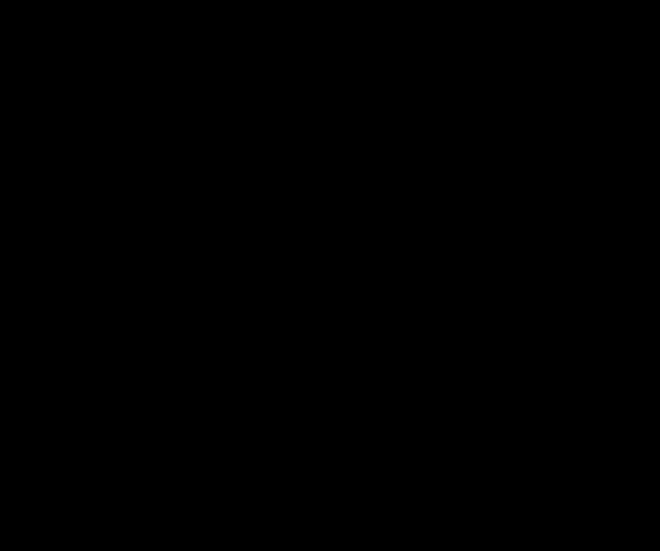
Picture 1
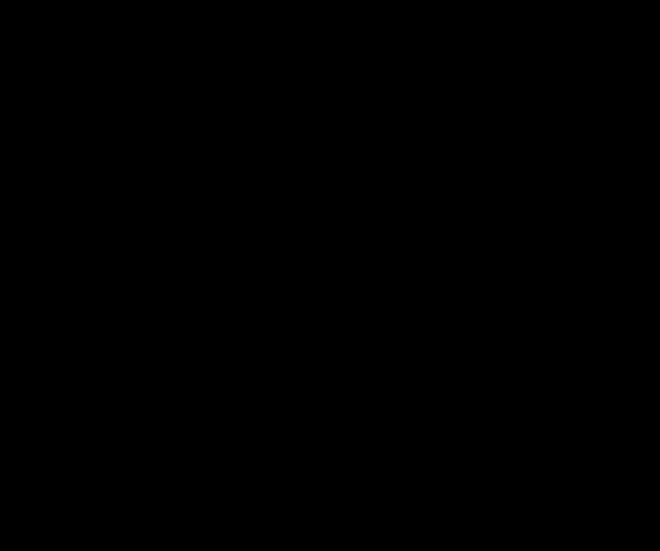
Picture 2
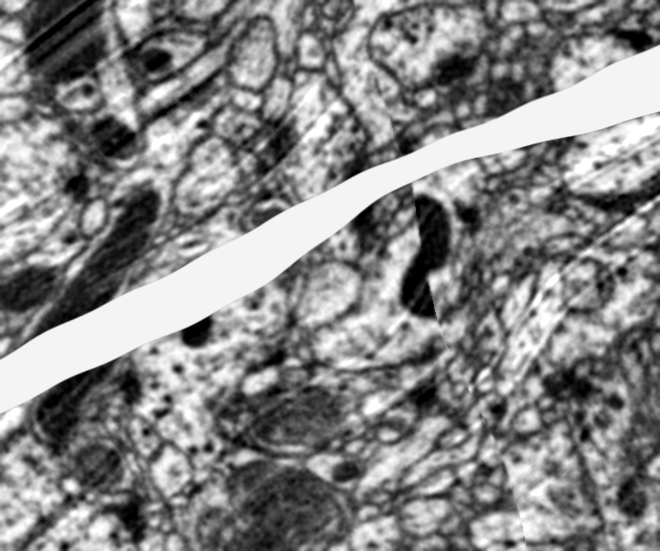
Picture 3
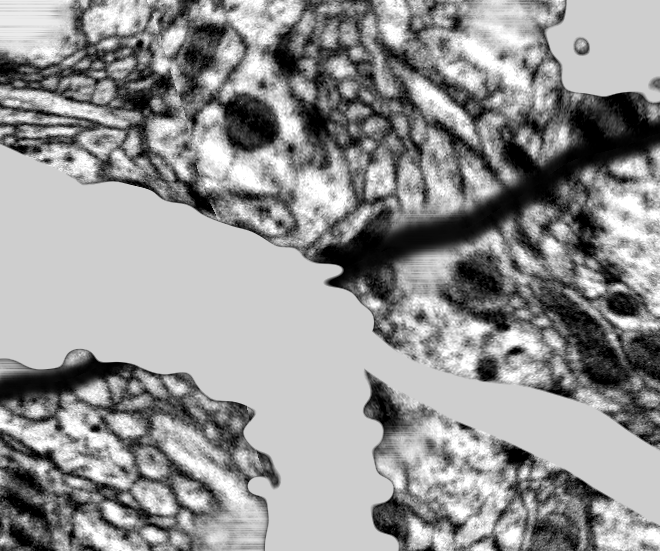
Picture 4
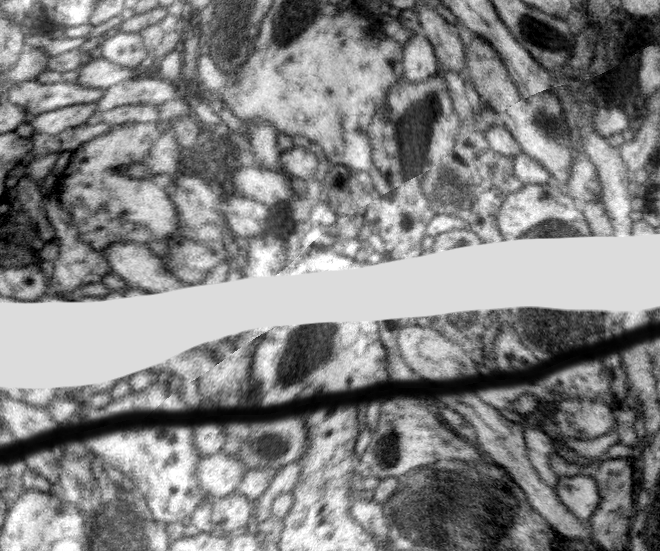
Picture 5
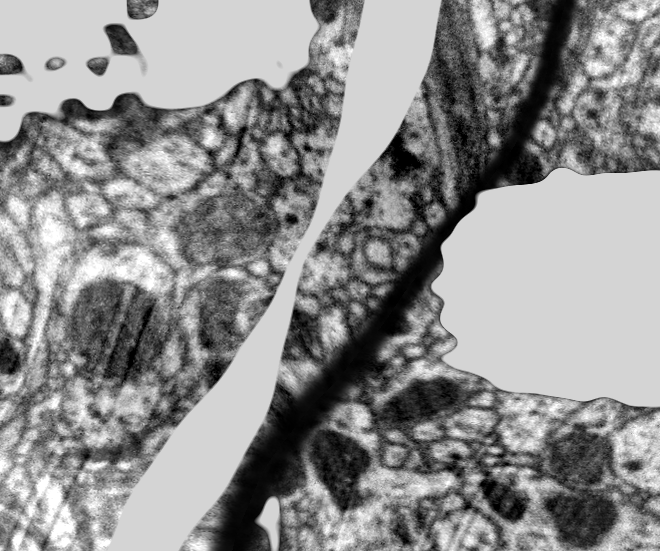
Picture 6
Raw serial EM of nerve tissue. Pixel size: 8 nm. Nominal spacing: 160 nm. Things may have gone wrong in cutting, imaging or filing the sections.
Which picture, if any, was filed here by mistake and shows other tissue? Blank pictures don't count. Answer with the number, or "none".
none

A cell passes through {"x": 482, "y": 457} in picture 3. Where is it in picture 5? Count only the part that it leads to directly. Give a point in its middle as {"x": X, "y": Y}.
{"x": 229, "y": 513}

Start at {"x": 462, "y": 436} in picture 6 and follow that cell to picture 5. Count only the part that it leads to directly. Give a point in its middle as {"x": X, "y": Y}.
{"x": 221, "y": 476}

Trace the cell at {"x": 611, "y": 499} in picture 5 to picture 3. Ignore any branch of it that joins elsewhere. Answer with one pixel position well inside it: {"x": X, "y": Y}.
{"x": 144, "y": 437}

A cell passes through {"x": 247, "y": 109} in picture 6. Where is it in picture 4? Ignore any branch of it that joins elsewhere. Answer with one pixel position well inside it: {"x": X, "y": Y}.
{"x": 410, "y": 186}

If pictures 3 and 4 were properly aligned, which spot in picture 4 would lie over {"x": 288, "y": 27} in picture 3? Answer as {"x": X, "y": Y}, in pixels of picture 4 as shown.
{"x": 416, "y": 124}

